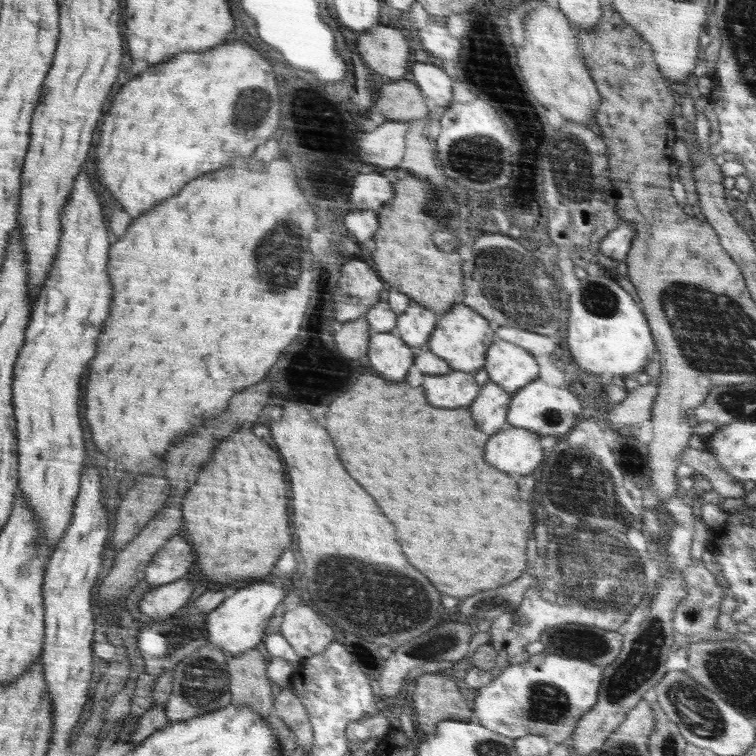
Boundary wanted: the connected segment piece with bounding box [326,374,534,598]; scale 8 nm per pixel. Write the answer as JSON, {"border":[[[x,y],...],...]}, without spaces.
{"border":[[[372,374],[358,376],[352,388],[348,388],[342,396],[338,396],[326,412],[326,430],[334,434],[334,442],[338,442],[338,454],[342,454],[342,462],[346,462],[346,470],[350,470],[350,474],[354,474],[354,478],[358,478],[358,482],[362,482],[362,486],[366,486],[366,490],[370,490],[370,494],[374,494],[374,498],[382,502],[382,510],[386,510],[386,516],[390,518],[390,522],[398,526],[398,542],[402,542],[402,550],[406,550],[406,558],[410,558],[410,562],[414,562],[414,566],[418,566],[418,570],[422,570],[422,574],[426,574],[426,578],[430,578],[430,582],[434,582],[434,586],[438,586],[442,594],[454,596],[454,598],[468,598],[480,590],[498,588],[516,580],[526,568],[526,544],[528,544],[528,534],[534,520],[530,504],[520,498],[516,482],[508,474],[484,462],[482,452],[484,452],[484,444],[488,436],[474,426],[470,412],[472,411],[469,407],[454,408],[454,410],[434,408],[426,404],[422,386],[412,388],[406,382],[398,382],[398,384],[386,382],[384,378],[372,376]]]}

